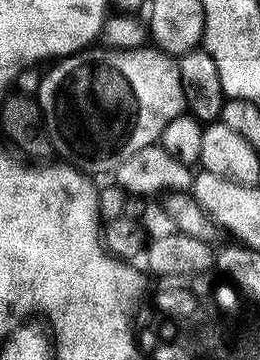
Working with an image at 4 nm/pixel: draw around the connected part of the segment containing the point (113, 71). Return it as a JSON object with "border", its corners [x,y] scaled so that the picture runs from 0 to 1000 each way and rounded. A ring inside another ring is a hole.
{"border":[[[608,131],[365,133],[215,167],[142,256],[158,347],[200,417],[242,403],[254,444],[335,486],[423,483],[542,408],[600,400],[619,364],[712,303],[677,161]]]}

